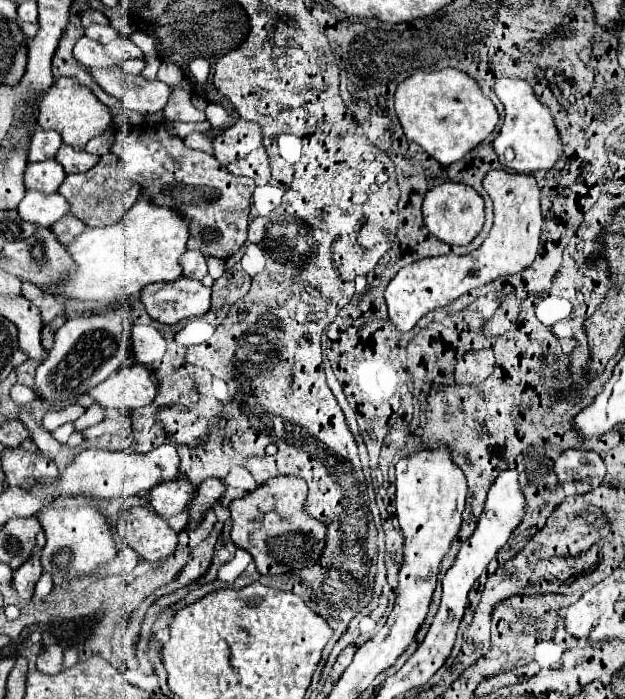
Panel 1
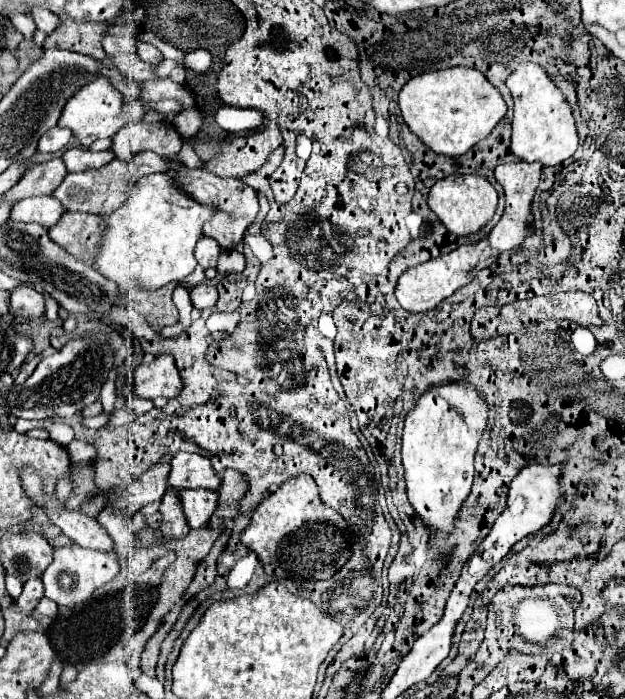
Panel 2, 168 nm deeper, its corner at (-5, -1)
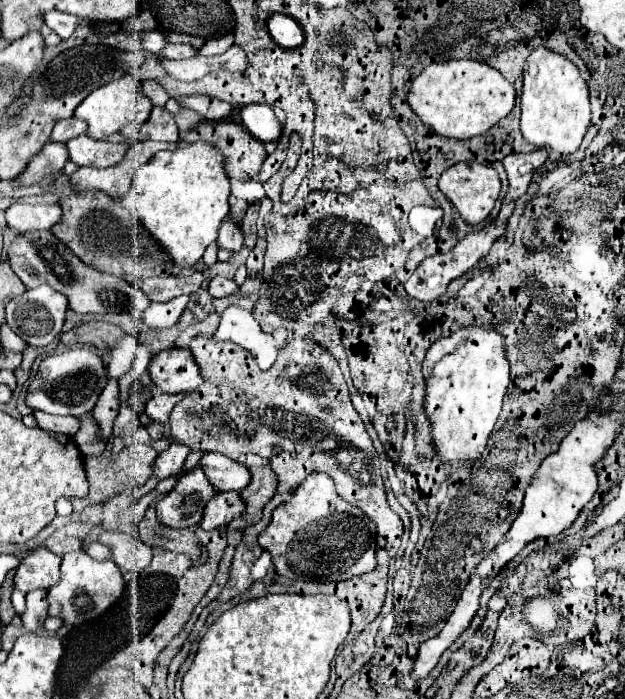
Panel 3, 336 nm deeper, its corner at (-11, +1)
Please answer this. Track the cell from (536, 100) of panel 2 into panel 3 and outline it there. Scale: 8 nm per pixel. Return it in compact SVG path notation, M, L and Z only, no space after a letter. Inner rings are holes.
M536 47L524 67L522 87L522 135L534 147L548 147L562 155L578 151L582 137L590 125L590 101L588 81L580 75L580 69L564 55Z

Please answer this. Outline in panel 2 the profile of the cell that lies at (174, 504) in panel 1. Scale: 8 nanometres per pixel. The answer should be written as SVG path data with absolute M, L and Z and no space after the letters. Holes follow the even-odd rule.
M186 489L180 491L180 503L186 523L194 529L204 527L216 509L218 495L210 489Z

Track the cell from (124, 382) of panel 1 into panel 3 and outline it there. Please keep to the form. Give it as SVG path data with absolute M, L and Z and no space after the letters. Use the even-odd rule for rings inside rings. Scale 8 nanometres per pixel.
M188 347L160 351L148 367L156 387L166 393L192 393L202 383L200 367Z

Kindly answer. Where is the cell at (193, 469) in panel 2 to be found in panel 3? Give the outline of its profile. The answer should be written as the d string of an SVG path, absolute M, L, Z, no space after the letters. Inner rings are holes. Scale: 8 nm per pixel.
M206 453L200 461L200 467L218 491L242 491L252 477L246 465L222 453Z

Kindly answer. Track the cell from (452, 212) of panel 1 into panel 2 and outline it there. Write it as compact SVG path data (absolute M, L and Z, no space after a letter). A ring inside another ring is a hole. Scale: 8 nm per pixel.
M478 175L444 177L442 181L434 183L434 187L430 189L430 195L428 195L430 209L444 223L444 227L458 237L468 237L468 235L474 235L476 231L480 231L494 217L496 201L498 201L498 195L496 195L494 187L484 177L478 177Z

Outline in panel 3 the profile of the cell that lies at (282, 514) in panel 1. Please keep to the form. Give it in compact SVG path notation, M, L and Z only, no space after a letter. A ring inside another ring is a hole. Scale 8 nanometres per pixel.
M312 473L292 493L292 499L276 507L268 529L258 537L272 555L276 573L298 581L344 581L376 569L376 525L358 507L346 503L334 489L332 477Z

